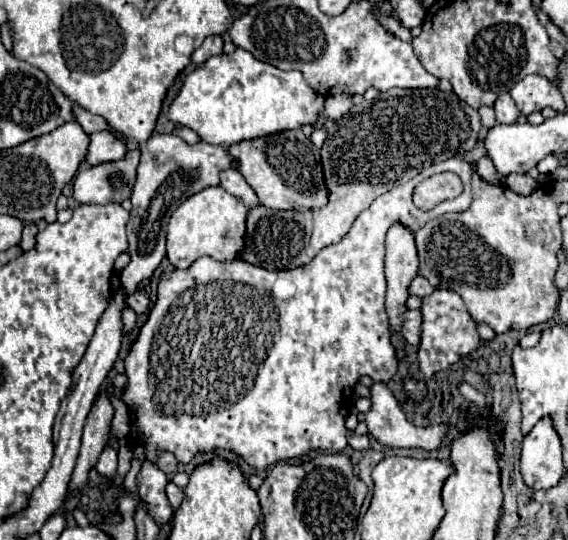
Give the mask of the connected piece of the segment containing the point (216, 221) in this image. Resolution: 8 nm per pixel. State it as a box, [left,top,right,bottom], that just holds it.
[167,186,249,268]

